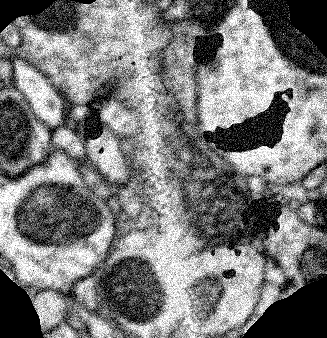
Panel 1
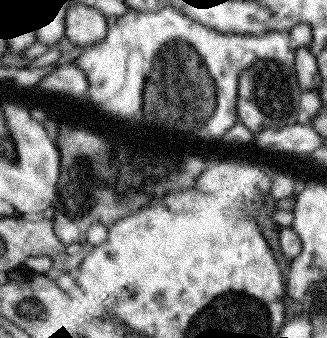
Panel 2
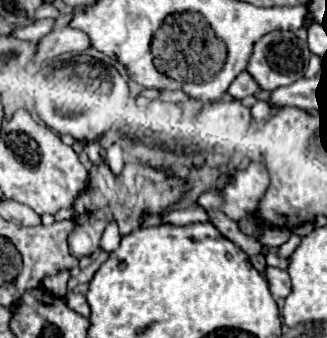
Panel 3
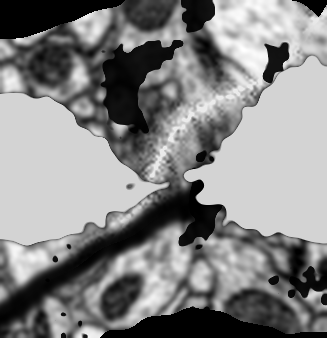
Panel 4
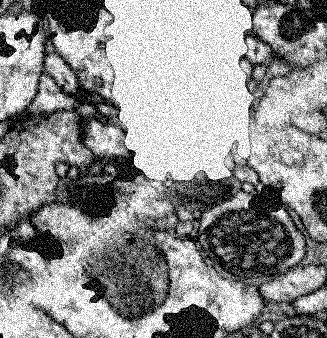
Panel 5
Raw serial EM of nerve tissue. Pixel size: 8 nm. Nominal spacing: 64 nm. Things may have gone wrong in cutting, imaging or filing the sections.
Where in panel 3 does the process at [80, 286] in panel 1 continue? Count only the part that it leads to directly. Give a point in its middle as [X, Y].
[59, 42]

